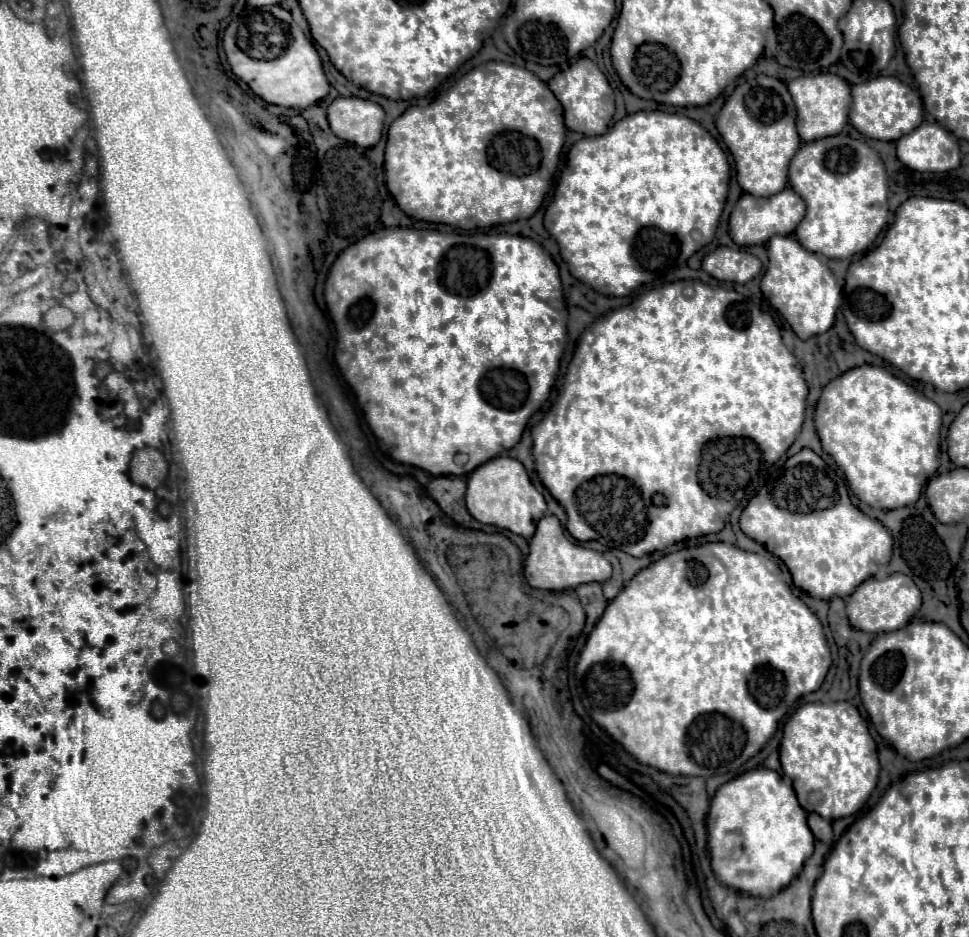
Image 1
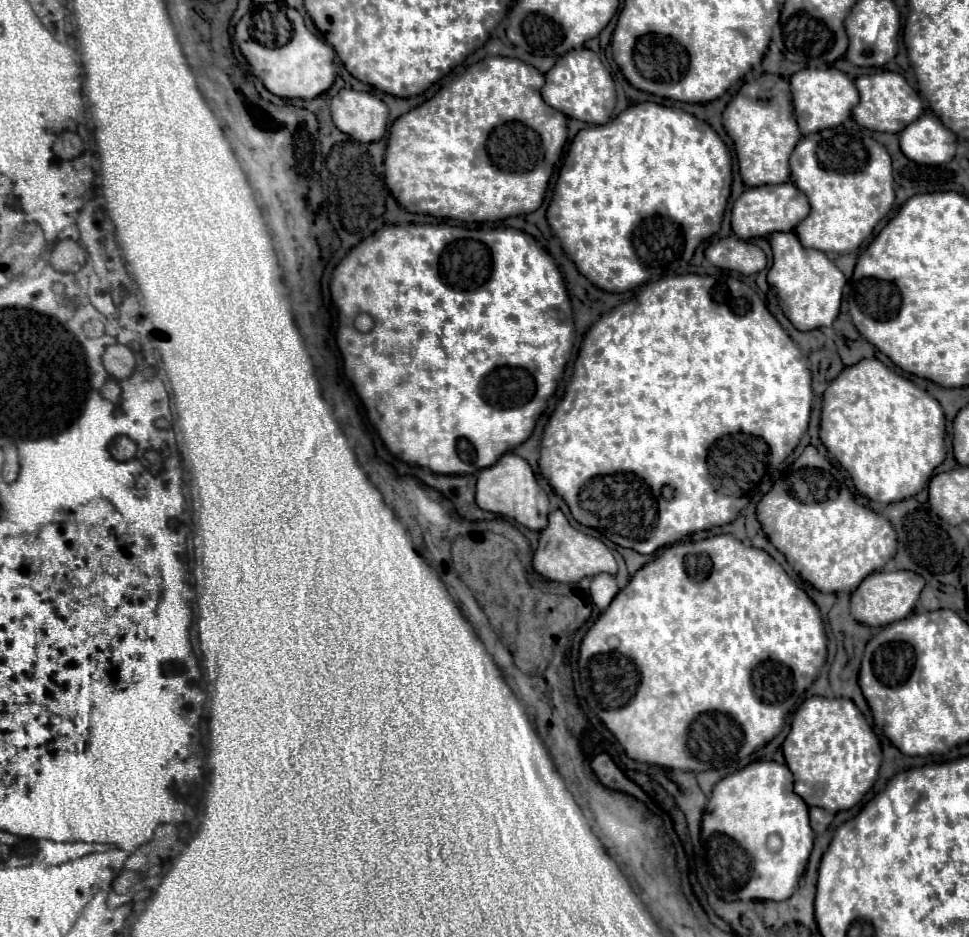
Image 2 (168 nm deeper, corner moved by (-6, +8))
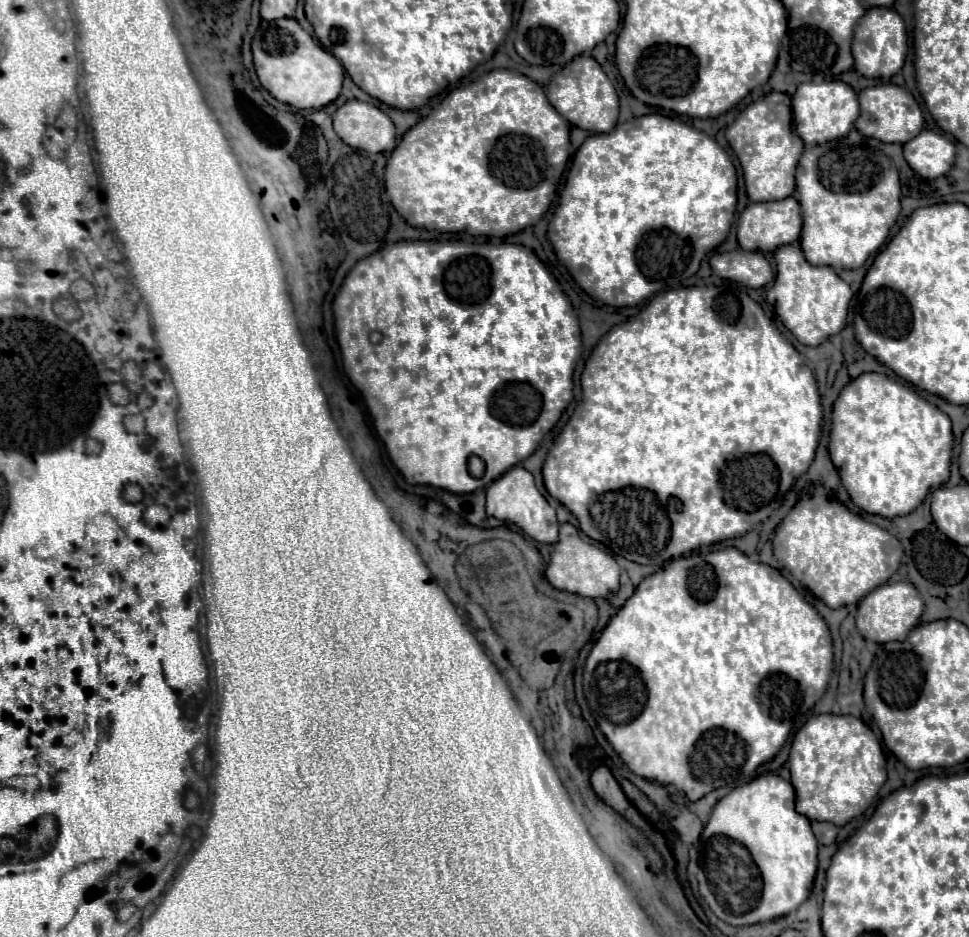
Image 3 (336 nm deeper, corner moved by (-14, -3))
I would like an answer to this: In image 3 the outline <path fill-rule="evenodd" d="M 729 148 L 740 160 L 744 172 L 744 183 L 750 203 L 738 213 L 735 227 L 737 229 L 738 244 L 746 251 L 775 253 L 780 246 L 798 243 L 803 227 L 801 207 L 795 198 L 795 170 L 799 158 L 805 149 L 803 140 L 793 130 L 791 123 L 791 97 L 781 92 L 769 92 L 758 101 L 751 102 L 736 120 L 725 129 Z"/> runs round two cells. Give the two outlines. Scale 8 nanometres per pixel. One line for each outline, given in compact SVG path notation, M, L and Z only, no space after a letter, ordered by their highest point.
M774 91L764 94L758 101L751 102L725 131L729 148L740 160L740 166L744 172L745 190L750 202L777 201L794 196L795 170L806 146L796 131L793 130L790 96Z
M795 196L784 200L768 202L750 202L746 208L737 214L735 227L737 229L738 244L746 251L775 253L780 246L798 243L803 227L801 207Z

